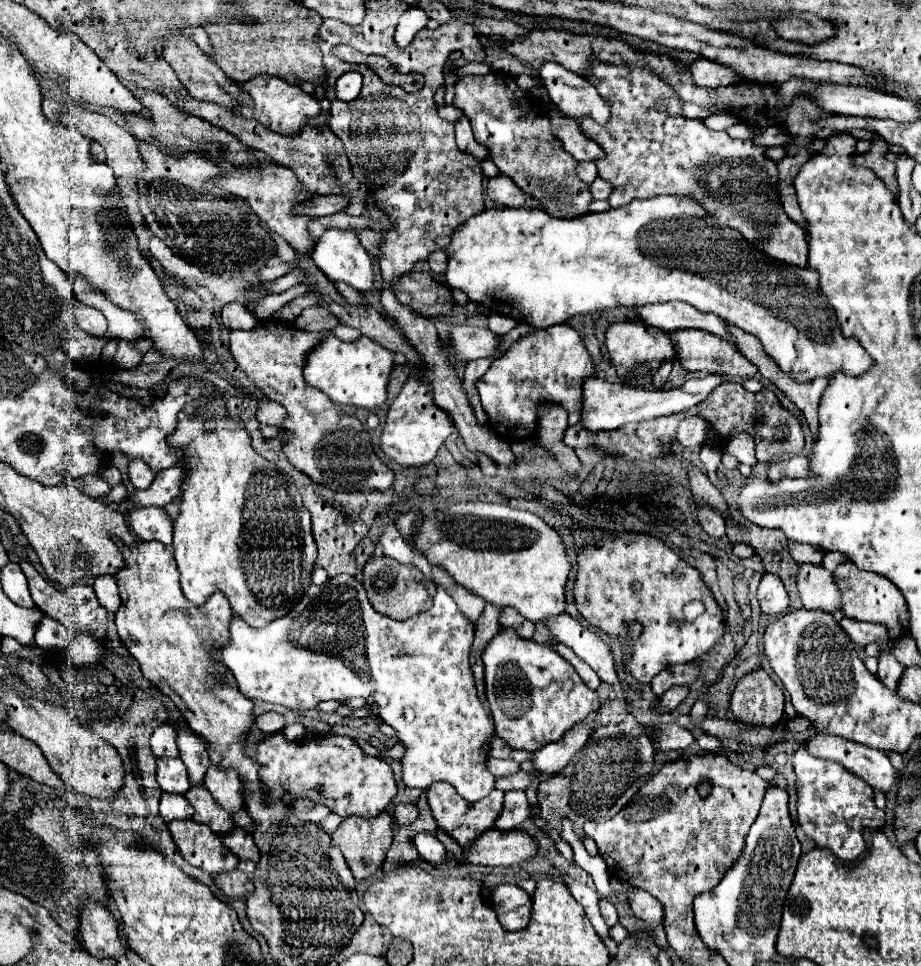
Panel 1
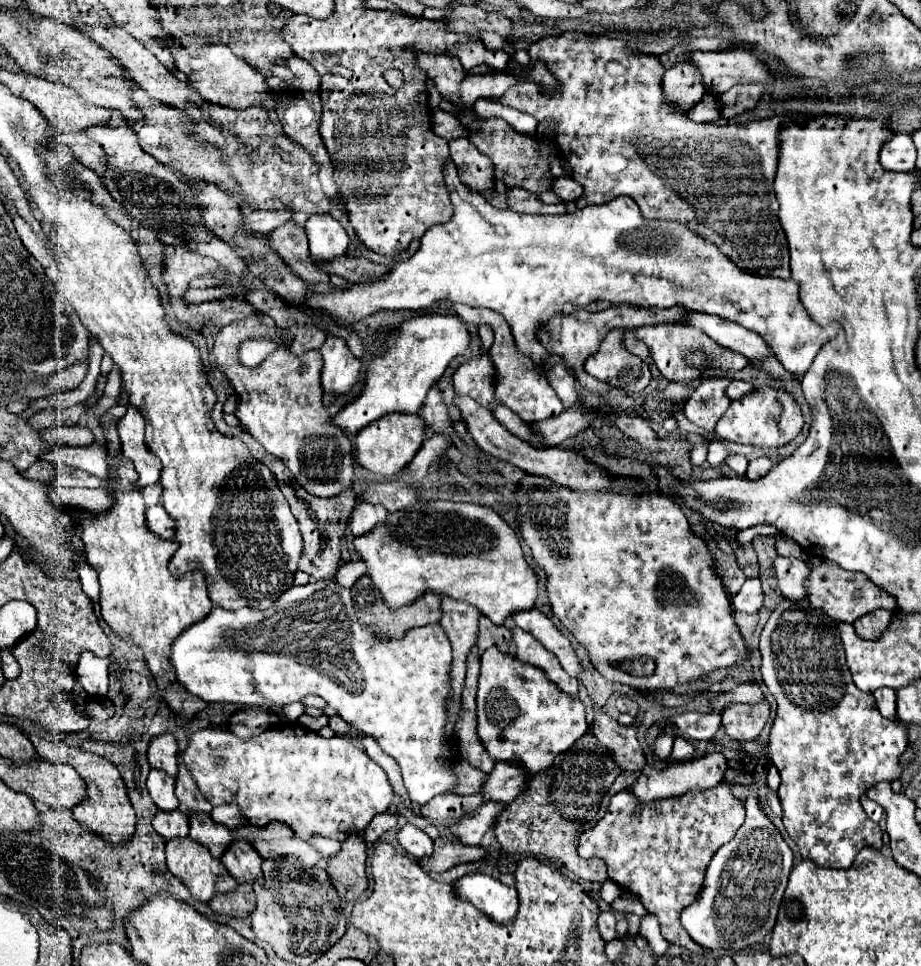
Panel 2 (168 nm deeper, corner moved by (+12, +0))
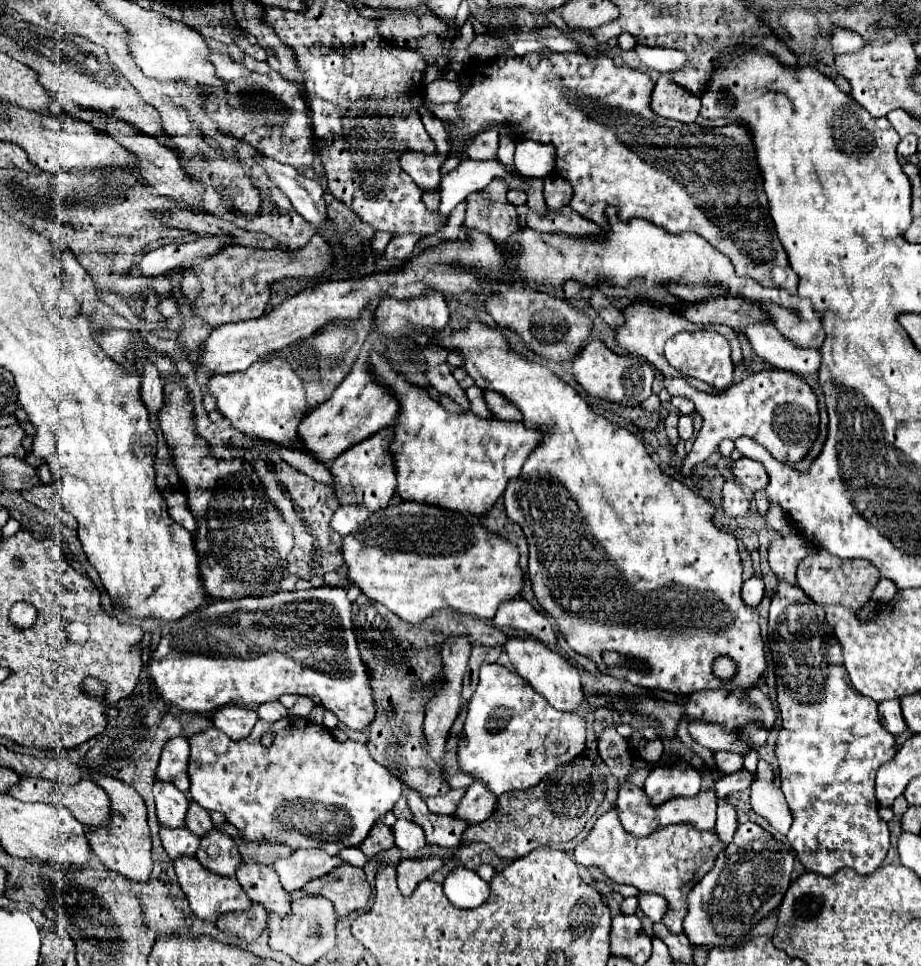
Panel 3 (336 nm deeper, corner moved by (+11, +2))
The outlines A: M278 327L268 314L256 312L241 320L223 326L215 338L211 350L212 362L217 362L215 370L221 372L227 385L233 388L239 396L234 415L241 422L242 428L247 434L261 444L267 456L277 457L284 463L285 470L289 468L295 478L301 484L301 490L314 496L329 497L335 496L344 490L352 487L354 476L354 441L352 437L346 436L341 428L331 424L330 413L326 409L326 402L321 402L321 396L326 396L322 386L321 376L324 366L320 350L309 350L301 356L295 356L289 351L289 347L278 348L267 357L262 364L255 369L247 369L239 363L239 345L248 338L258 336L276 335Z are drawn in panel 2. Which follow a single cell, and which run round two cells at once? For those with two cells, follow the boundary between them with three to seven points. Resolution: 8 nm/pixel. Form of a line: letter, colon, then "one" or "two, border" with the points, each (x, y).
A: one

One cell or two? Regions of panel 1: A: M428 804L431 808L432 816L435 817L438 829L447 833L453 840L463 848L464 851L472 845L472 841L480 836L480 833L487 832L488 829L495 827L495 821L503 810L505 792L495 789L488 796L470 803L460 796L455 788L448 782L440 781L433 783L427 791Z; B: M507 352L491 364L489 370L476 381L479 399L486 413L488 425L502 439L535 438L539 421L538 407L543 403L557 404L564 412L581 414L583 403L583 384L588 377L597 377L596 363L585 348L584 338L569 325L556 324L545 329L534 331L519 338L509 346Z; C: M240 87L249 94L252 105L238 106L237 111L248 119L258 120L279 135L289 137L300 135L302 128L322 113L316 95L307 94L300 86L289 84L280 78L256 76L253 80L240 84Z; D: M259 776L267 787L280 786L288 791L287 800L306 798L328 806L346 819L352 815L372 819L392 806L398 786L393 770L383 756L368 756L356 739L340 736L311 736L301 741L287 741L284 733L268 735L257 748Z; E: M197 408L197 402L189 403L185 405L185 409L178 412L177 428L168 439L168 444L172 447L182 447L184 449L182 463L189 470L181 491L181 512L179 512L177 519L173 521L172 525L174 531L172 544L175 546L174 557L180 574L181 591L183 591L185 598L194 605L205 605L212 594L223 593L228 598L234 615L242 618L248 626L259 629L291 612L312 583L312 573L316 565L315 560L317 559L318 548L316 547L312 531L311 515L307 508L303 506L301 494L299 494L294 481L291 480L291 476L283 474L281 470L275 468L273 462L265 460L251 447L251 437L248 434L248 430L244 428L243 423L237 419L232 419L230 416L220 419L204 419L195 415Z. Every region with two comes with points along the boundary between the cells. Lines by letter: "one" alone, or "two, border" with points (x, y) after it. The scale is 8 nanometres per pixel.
A: one
B: one
C: one
D: one
E: one

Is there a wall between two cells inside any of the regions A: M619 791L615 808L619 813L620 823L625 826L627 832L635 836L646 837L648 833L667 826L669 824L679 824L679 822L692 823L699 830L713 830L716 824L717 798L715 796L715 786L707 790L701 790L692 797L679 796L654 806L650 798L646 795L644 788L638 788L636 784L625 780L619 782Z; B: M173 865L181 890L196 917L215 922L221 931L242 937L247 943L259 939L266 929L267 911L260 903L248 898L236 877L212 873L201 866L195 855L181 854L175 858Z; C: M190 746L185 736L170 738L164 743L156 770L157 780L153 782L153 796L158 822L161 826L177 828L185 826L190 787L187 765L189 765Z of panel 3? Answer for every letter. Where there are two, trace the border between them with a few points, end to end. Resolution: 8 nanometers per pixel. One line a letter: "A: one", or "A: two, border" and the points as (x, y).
A: one
B: two, border (251, 901), (246, 909), (222, 913), (215, 922)
C: two, border (157, 779), (169, 781), (181, 791), (187, 793)

